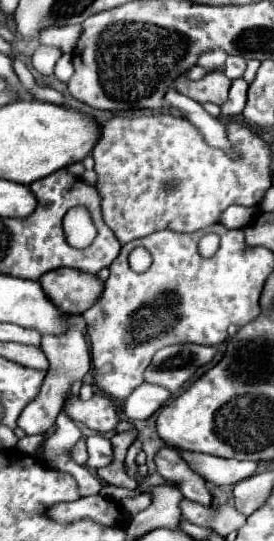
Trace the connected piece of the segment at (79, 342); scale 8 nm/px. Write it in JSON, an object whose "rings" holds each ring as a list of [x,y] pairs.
{"rings":[[[71,316],[69,322],[71,322],[71,332],[67,332],[63,336],[43,336],[43,340],[41,340],[41,350],[45,352],[45,356],[49,360],[49,372],[47,372],[47,378],[43,382],[43,388],[41,388],[37,400],[27,404],[27,408],[21,412],[21,416],[17,420],[17,426],[23,428],[27,436],[43,434],[55,424],[55,418],[63,408],[63,402],[65,402],[65,396],[67,396],[71,384],[81,380],[91,370],[89,344],[83,334],[83,328],[85,328],[83,318]]]}

